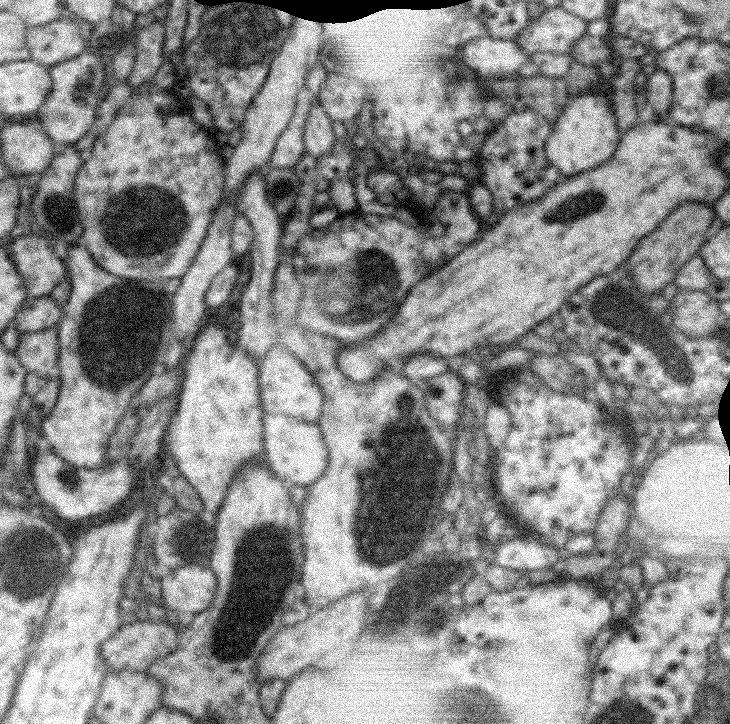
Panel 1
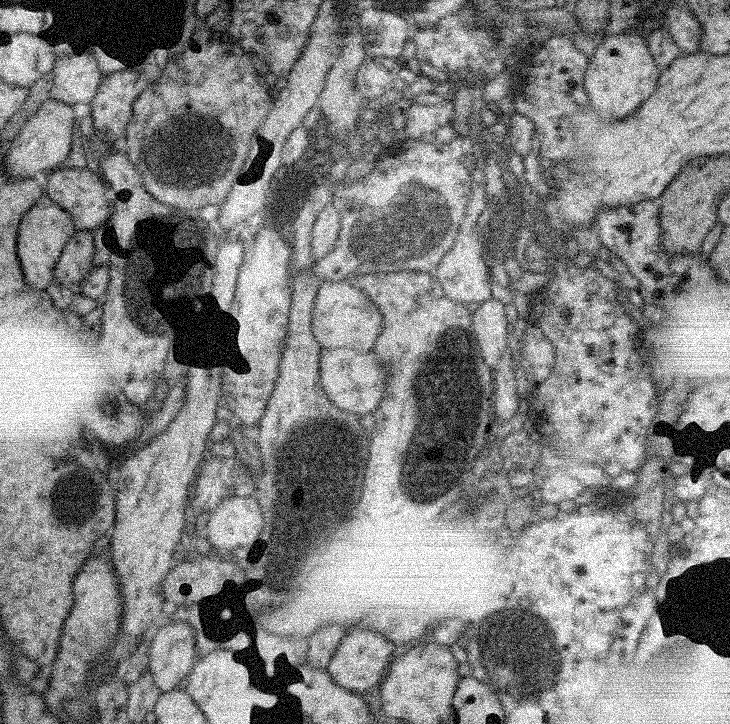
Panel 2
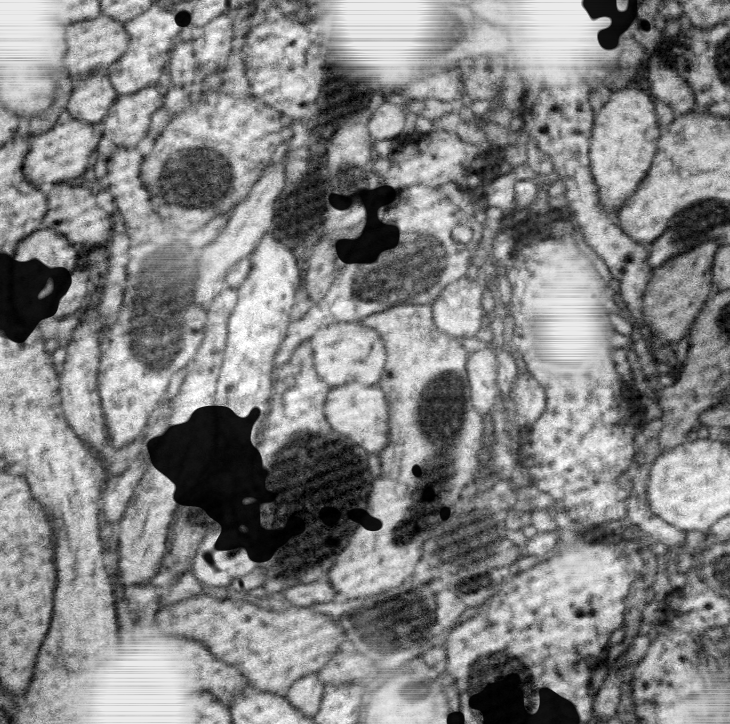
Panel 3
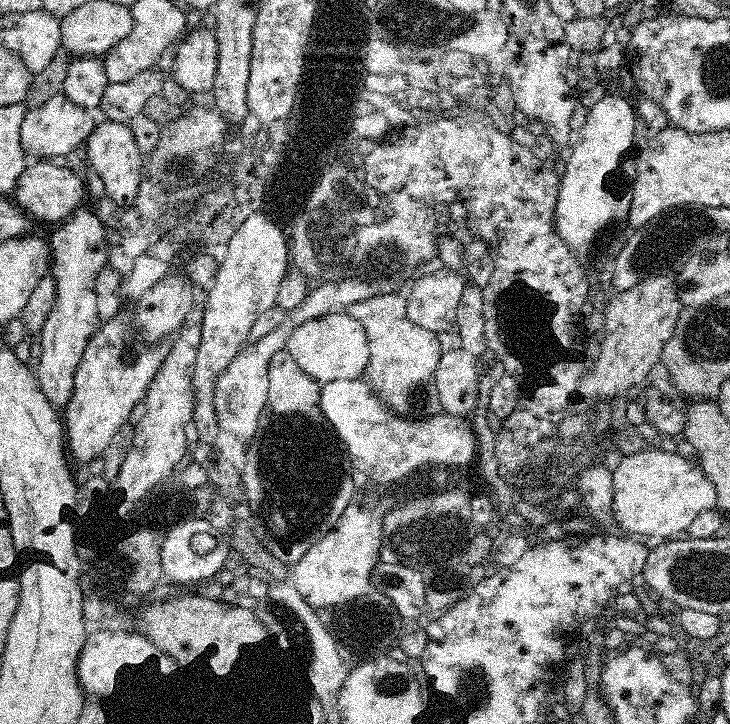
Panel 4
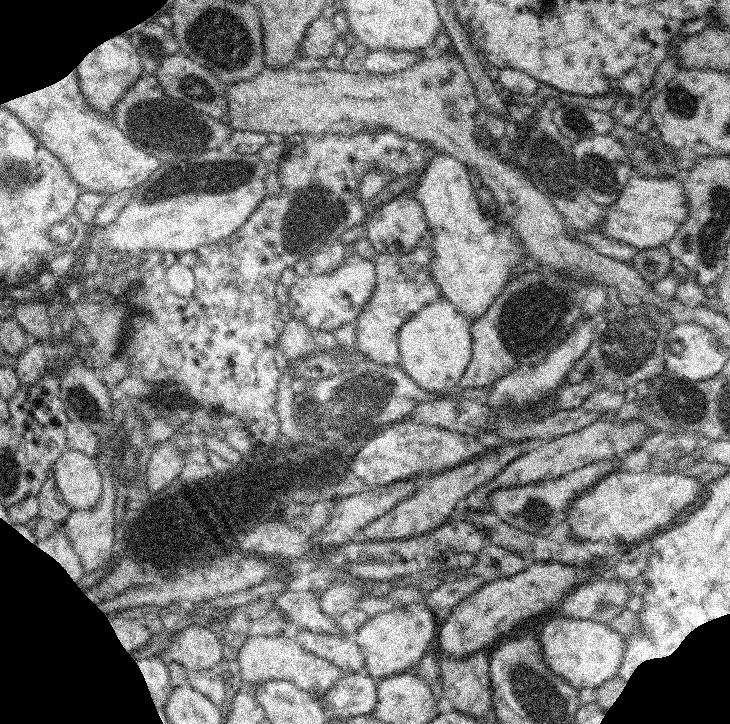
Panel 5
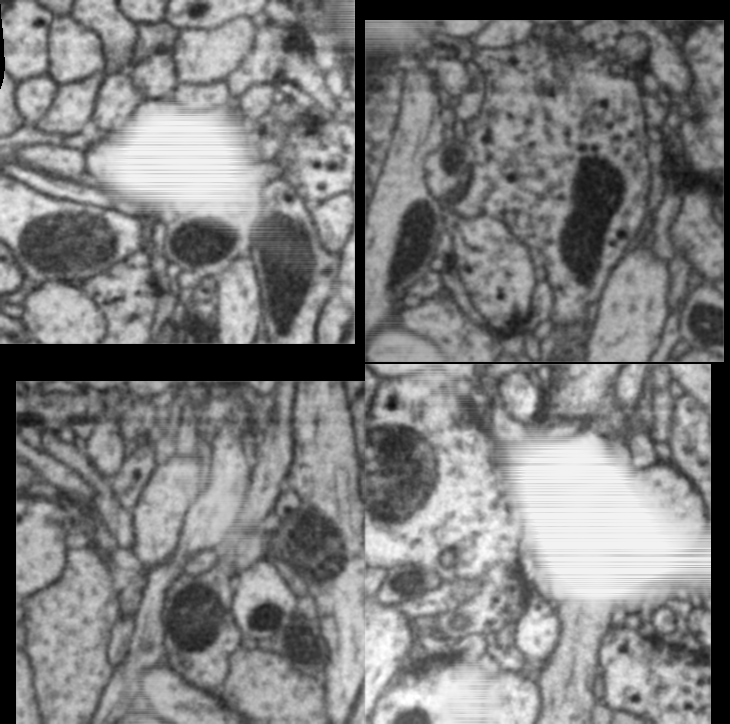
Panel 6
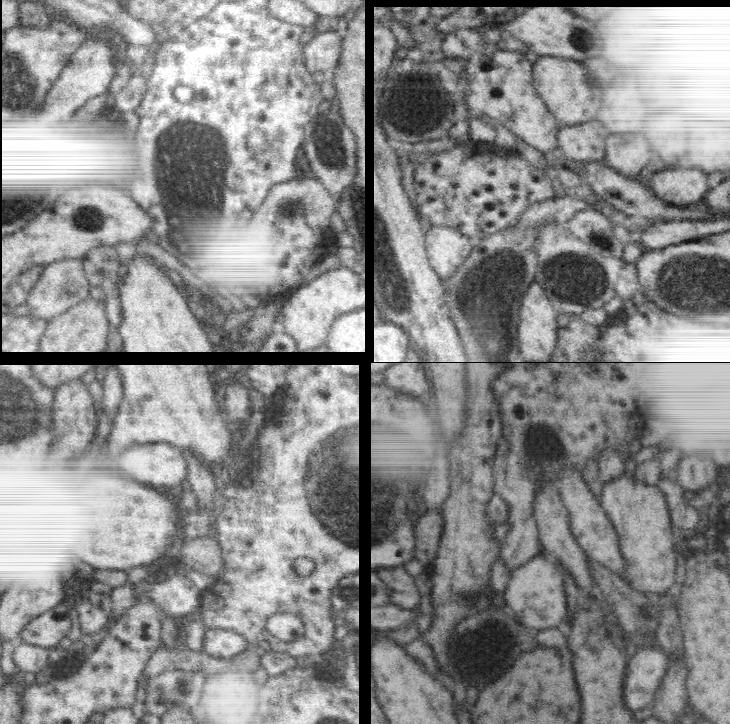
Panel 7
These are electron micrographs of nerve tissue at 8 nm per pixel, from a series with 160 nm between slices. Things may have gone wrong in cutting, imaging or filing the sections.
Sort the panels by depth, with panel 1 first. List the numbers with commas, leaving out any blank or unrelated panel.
1, 2, 3, 4, 5, 6, 7

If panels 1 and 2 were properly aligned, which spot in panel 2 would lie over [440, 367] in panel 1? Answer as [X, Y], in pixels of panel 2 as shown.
[488, 294]

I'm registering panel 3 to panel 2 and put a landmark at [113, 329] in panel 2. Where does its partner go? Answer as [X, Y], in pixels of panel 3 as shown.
[111, 351]

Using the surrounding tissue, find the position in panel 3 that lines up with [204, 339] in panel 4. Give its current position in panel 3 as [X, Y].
[225, 351]

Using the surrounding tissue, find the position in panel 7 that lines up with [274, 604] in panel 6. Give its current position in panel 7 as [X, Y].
[522, 594]

